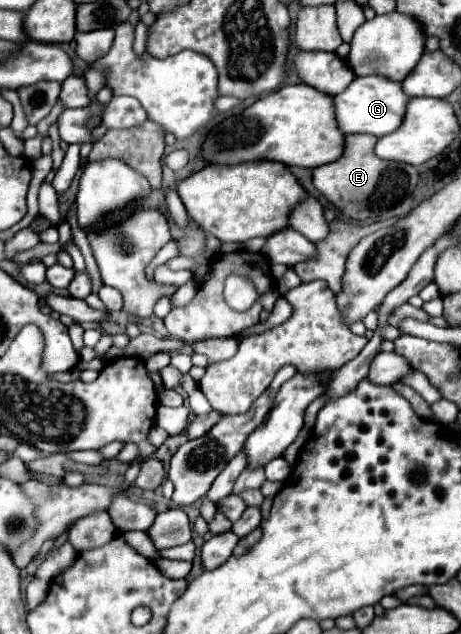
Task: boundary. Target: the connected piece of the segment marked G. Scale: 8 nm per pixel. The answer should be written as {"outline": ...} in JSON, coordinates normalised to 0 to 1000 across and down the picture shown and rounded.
{"outline":[[[785,120],[772,123],[746,145],[725,151],[729,167],[729,189],[746,211],[811,211],[833,215],[868,202],[881,177],[889,151],[872,145],[872,136],[863,129],[837,126],[833,120]]]}

